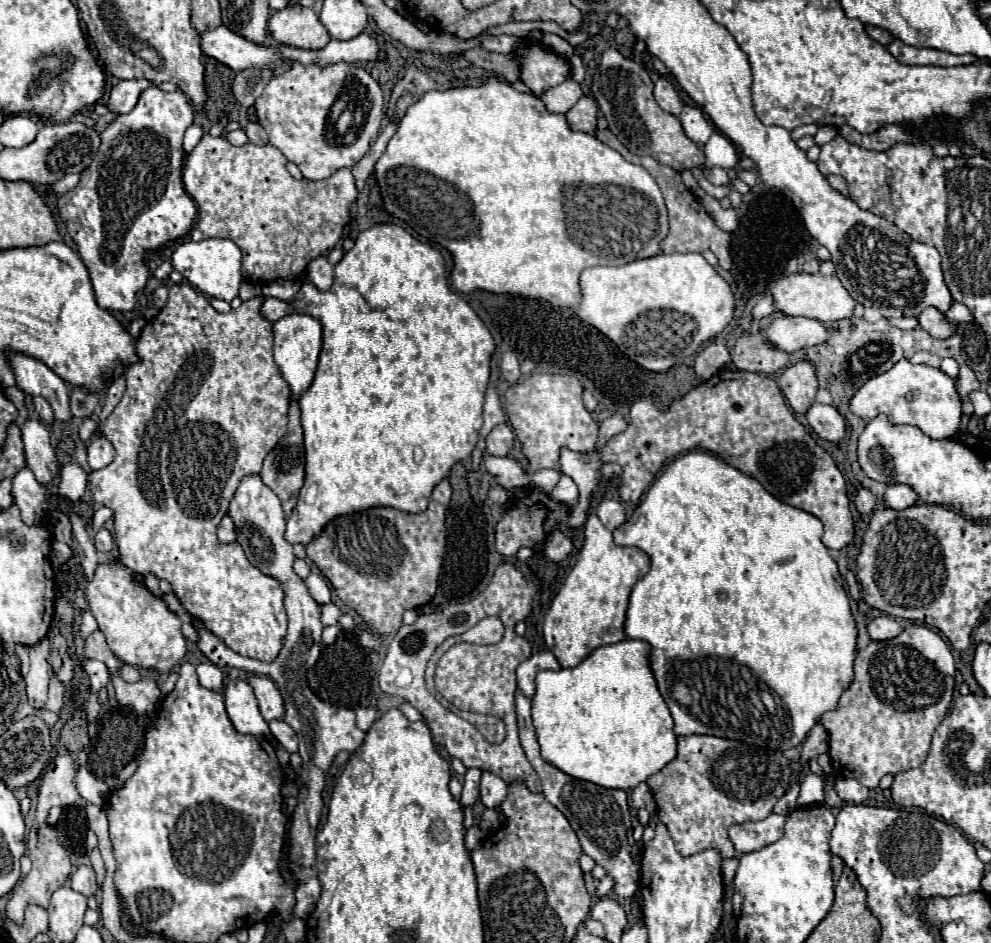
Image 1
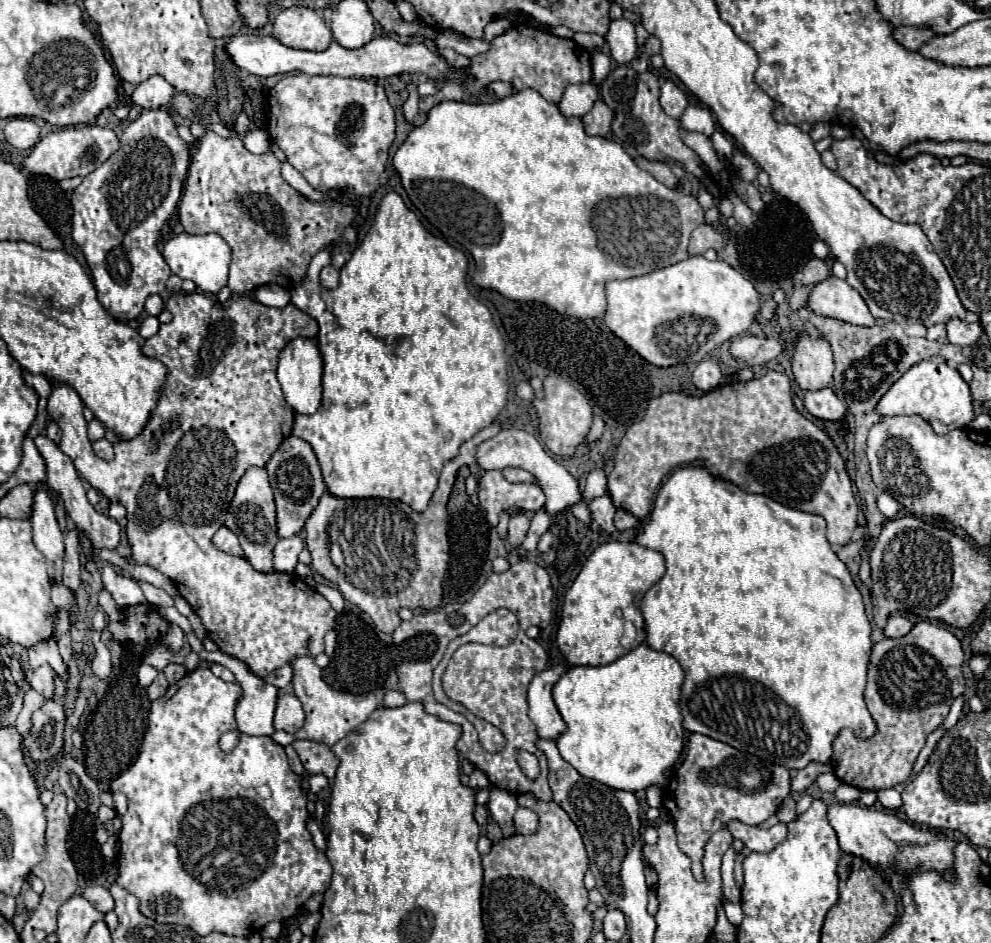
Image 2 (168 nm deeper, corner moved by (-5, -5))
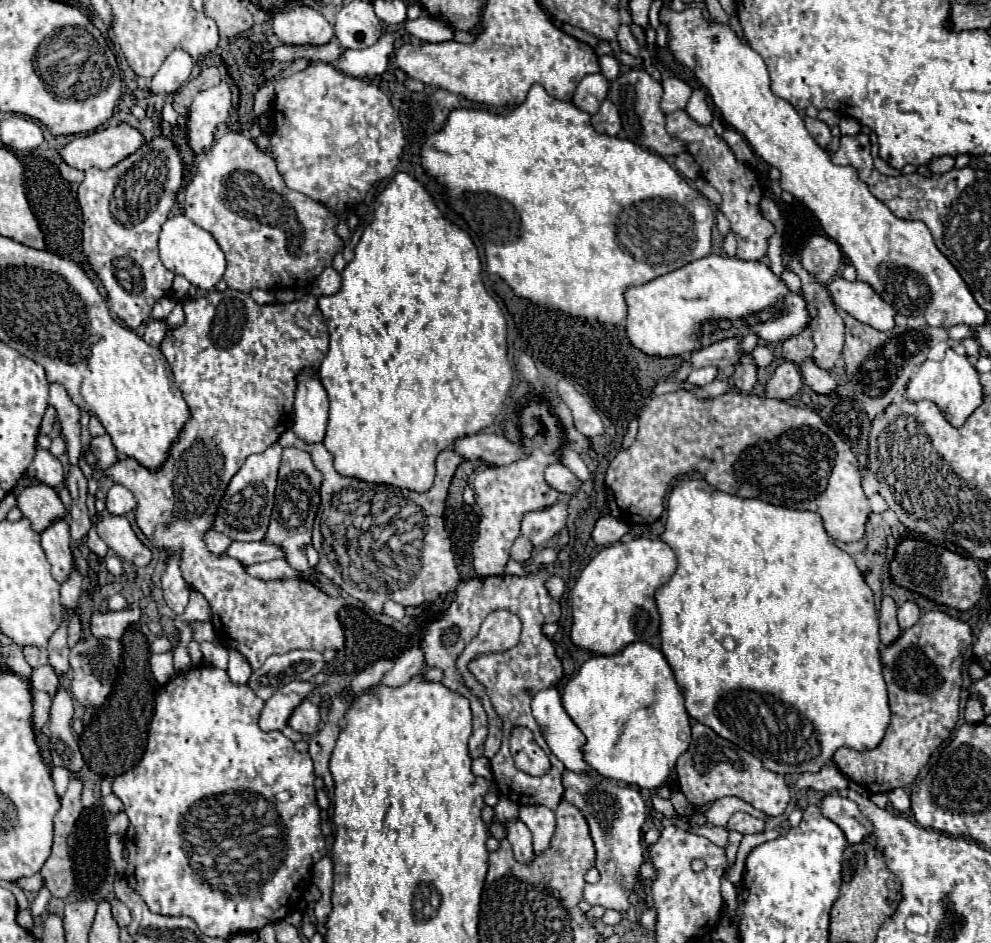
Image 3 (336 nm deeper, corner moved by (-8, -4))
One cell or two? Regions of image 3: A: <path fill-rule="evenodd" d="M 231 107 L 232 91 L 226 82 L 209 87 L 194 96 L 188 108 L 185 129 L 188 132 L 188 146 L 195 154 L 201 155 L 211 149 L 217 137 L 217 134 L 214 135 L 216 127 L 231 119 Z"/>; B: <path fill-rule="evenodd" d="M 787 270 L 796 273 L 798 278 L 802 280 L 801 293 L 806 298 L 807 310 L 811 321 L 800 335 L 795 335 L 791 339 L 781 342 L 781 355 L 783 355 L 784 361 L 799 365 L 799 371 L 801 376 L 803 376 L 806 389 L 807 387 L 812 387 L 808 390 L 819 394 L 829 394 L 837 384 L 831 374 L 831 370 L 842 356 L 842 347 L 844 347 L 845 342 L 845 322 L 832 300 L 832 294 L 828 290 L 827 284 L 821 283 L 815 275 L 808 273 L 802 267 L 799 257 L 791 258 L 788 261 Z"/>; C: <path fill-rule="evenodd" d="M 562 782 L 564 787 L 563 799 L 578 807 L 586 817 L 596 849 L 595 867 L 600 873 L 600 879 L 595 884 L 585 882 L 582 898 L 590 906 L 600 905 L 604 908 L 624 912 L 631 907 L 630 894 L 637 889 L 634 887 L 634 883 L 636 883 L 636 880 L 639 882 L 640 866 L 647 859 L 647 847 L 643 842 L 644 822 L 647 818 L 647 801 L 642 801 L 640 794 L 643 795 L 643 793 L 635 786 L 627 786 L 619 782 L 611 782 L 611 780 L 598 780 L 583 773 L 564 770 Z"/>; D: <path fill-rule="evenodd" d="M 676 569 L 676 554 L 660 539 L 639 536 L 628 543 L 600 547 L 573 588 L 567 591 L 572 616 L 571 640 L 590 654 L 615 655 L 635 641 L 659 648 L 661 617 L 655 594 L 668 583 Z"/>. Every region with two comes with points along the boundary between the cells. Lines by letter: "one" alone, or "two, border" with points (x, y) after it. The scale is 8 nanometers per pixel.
A: one
B: two, border (799, 365), (806, 358), (810, 357), (819, 366), (830, 372)
C: one
D: one

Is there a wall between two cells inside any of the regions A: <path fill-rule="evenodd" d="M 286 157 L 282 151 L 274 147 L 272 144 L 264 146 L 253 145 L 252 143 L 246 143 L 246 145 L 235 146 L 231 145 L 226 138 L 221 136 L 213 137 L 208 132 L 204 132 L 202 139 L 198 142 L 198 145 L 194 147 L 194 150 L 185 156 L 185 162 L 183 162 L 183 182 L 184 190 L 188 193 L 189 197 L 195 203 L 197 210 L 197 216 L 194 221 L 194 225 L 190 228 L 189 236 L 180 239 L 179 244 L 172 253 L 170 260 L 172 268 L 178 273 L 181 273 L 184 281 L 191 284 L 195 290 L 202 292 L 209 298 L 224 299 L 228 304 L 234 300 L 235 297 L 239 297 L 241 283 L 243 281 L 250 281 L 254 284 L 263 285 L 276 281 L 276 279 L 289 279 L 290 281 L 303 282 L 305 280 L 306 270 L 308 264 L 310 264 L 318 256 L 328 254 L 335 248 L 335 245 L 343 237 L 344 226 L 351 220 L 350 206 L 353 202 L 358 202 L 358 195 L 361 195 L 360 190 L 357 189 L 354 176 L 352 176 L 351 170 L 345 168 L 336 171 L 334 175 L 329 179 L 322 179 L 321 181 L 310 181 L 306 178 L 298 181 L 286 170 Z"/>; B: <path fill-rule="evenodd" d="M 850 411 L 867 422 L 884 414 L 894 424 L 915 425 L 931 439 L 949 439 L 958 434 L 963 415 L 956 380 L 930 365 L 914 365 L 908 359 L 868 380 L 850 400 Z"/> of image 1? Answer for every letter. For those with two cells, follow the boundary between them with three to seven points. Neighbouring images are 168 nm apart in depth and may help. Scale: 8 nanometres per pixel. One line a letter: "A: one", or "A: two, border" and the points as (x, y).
A: two, border (188, 237), (194, 240), (213, 236), (229, 238), (241, 253), (240, 273), (243, 280)
B: one

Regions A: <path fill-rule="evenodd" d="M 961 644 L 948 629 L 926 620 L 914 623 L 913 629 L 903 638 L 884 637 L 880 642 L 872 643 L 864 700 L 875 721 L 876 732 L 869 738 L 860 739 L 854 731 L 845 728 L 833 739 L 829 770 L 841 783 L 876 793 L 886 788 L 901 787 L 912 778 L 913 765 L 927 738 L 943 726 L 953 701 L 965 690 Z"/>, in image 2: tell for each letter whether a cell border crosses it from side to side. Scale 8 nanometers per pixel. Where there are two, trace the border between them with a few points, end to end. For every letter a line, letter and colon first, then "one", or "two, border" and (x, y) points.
A: one

